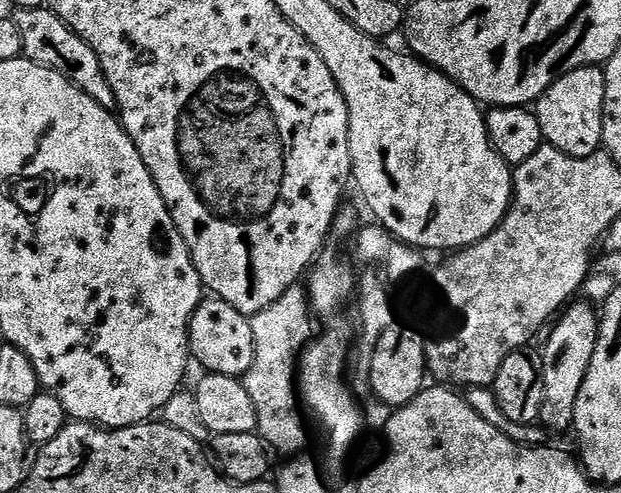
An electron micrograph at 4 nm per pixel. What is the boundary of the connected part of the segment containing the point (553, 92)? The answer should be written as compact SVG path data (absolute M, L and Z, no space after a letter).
M600 67L564 72L535 102L535 111L545 140L569 156L590 156L603 148L605 74Z

